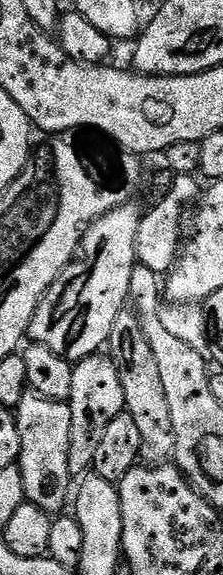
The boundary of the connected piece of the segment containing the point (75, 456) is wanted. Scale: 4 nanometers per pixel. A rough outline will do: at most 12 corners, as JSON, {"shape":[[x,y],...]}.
{"shape":[[109,354],[74,363],[68,469],[93,468],[104,429],[126,410]]}

